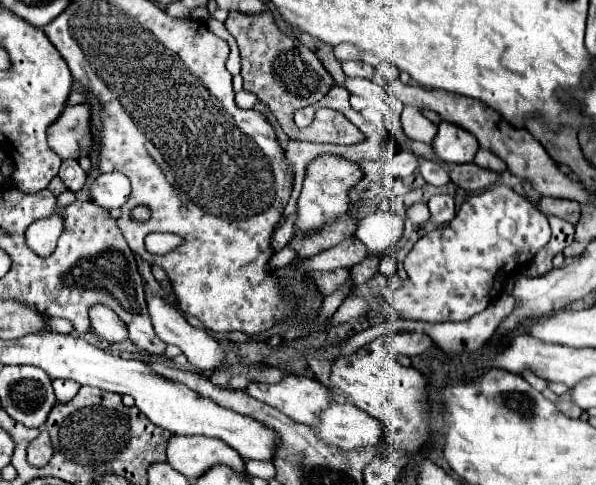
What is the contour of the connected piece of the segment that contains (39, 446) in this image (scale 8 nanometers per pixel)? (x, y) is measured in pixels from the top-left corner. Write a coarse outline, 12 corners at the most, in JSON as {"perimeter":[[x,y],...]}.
{"perimeter":[[46,431],[28,445],[28,463],[44,467],[52,457]]}

